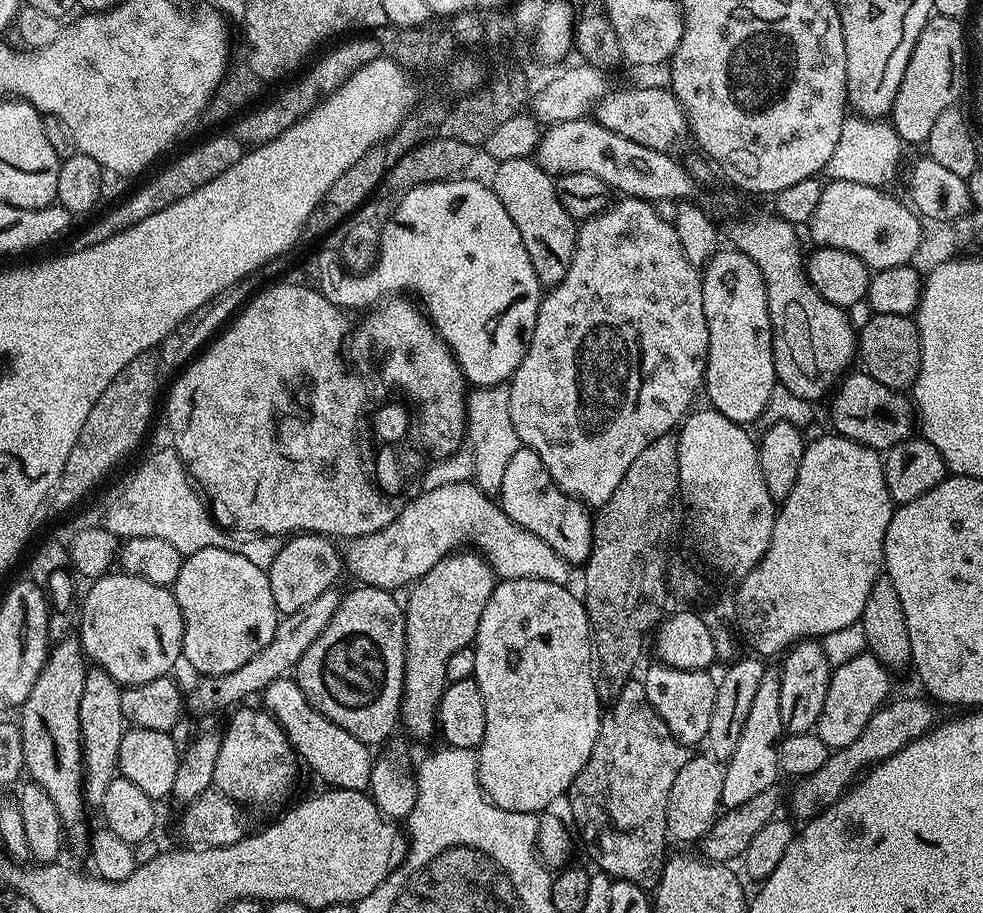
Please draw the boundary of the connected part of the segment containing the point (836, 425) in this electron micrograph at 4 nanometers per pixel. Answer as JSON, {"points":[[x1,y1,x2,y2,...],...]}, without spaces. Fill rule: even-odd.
{"points":[[852,370,839,381,838,387,831,393,832,400,832,428,838,436,845,436,854,442,866,445,867,448,887,450,898,442,909,439,914,432,914,405,904,392,895,392,892,388,882,386,863,370]]}

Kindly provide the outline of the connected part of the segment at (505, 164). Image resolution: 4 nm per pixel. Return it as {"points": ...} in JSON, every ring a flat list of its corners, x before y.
{"points":[[535,159,502,160,495,168,496,181,491,181,490,187,498,202,506,206,506,214,510,214,514,226,518,226,518,234,522,234,522,246,526,246,526,254,530,254,534,274,538,274,545,289,551,290,562,282,562,278,566,278,570,270,576,249,577,221,573,220,566,206,562,206,556,180]]}

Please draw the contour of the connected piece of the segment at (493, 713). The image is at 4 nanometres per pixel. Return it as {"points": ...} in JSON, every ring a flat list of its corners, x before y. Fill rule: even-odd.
{"points":[[518,578,517,580,500,580,482,612,482,622,478,624,478,634,474,641,476,653,474,654,474,679,482,690,482,698,486,702,486,734,482,738,478,749,476,769,480,779,480,787,485,796,502,810,515,812,543,813,551,809,556,799,567,793,568,787,578,778,582,766,590,758,594,750,594,742,598,738,600,718,602,715,602,697,596,688,594,675,594,649,592,646,592,627,588,621,588,612,584,609,583,599,572,593,571,587,546,582,538,578]]}

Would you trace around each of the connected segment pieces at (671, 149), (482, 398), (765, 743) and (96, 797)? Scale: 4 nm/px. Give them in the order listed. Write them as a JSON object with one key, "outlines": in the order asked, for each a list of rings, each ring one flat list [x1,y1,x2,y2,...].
{"outlines":[[[667,87,634,88,618,93,616,90,611,91,596,105,594,118,599,124,606,126,606,130,622,134,622,138,630,138,630,142,638,142,638,146,650,146,650,150,676,154,690,140,686,114,674,93]],[[496,384,492,388,473,387,467,393,468,423,466,434,472,440,470,453,475,459,476,487,481,488,488,496,499,497,502,490,502,478,506,475,506,466,510,458,521,448,514,422,510,422,510,390,508,384]],[[768,670,765,671,762,683,754,694,754,702,750,705,746,726,742,726,738,746,734,746,734,754,724,764,722,805,725,809,740,808,746,802,750,802,750,798,755,798,758,794,762,794,762,790,771,788,777,783,776,776,781,775,778,750,784,735,780,677,775,671]],[[92,666,88,669,79,707,80,740,83,746,84,799,89,805,103,805,106,789,115,780,118,751,126,731,126,721,122,714,121,694,123,687,106,674,104,668]]]}

